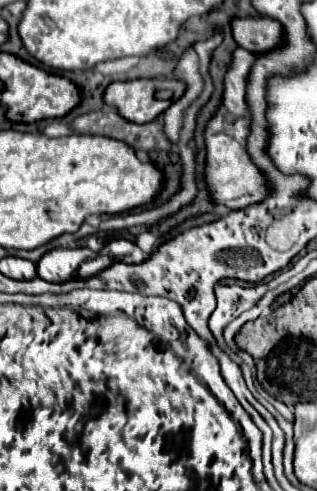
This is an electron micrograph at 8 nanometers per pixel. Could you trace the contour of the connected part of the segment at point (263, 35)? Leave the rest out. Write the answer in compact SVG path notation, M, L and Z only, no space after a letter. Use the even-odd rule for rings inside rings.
M256 17L256 19L234 19L232 33L240 47L256 53L272 51L272 47L280 47L284 43L284 31L276 19Z

